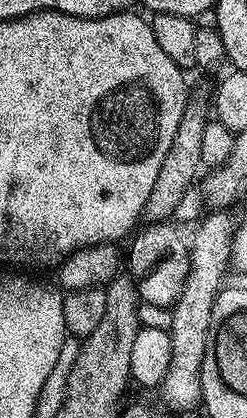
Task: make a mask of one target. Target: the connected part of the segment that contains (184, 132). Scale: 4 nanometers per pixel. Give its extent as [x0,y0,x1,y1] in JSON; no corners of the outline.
[142,90,210,225]

